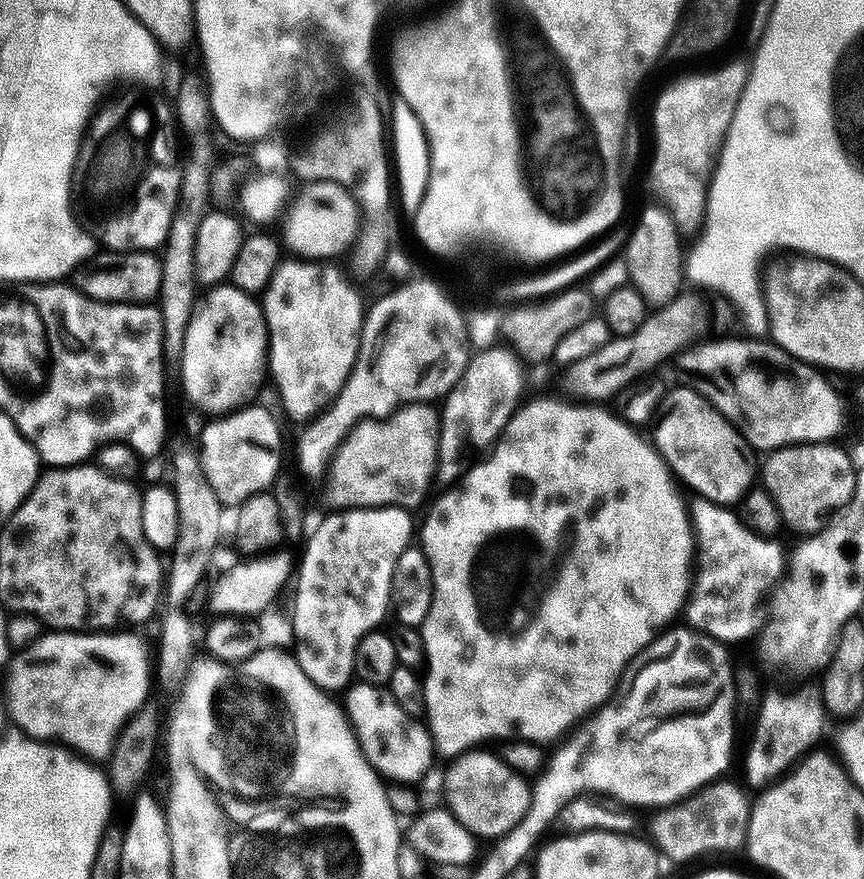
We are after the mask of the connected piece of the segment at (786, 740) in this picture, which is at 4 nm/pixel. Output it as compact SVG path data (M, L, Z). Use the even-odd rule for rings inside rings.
M808 688L792 692L789 696L779 696L772 692L763 697L756 714L756 722L750 729L752 741L744 756L744 776L749 789L763 790L775 784L793 766L800 763L809 752L817 747L820 735L824 732L826 709L819 695Z

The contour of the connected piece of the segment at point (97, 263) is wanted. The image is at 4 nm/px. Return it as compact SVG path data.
M100 250L88 257L74 273L75 287L92 300L107 304L147 304L160 295L162 266L160 256L151 252Z

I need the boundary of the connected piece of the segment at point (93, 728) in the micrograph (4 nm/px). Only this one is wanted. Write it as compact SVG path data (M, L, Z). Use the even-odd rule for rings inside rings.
M48 630L32 644L19 649L9 659L6 665L8 673L4 676L4 704L8 707L9 718L16 723L13 725L36 740L55 742L71 748L73 752L93 762L107 761L125 721L149 697L148 682L154 676L143 638L132 632L135 631L97 634Z

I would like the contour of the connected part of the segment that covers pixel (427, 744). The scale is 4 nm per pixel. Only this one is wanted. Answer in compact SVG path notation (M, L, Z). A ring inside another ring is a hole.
M353 683L343 693L342 707L348 713L352 729L356 731L362 754L385 781L411 785L416 782L412 780L420 780L427 774L434 761L432 734L388 690L375 684Z

